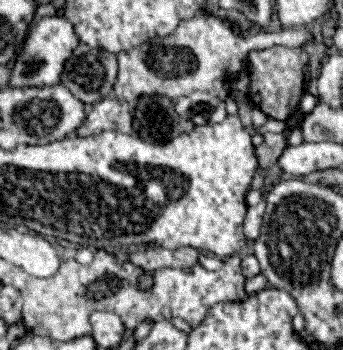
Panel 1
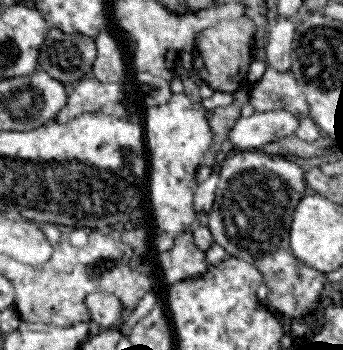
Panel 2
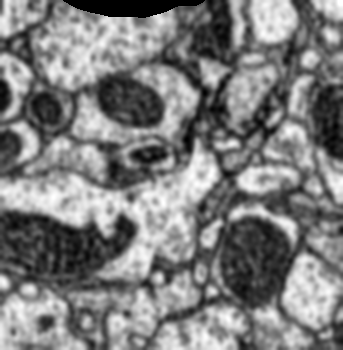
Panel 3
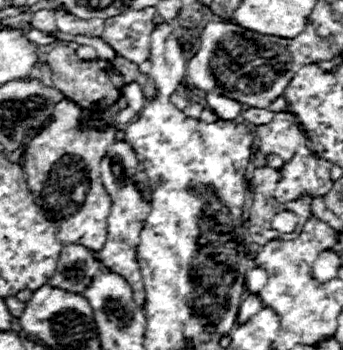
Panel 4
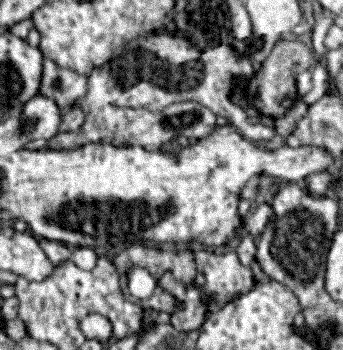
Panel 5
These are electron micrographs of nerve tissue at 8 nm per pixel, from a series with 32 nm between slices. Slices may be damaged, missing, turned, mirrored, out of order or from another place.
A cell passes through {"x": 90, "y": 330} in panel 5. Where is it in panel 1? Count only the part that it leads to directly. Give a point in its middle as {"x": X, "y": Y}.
{"x": 109, "y": 331}

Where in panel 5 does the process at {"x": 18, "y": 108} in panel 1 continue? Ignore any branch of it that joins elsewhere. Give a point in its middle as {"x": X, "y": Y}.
{"x": 3, "y": 138}

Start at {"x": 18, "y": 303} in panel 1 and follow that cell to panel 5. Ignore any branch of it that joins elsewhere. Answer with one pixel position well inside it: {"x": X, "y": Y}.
{"x": 10, "y": 310}

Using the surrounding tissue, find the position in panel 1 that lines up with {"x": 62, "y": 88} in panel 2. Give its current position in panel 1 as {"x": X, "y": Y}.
{"x": 81, "y": 104}

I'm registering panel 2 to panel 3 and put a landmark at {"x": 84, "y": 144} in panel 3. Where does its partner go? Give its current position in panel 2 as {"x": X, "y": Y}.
{"x": 109, "y": 85}

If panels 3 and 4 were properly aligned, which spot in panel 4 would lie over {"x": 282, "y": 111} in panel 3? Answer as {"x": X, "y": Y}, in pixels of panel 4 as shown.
{"x": 97, "y": 43}

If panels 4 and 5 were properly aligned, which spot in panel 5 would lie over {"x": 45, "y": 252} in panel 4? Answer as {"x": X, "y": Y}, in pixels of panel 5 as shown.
{"x": 78, "y": 56}

